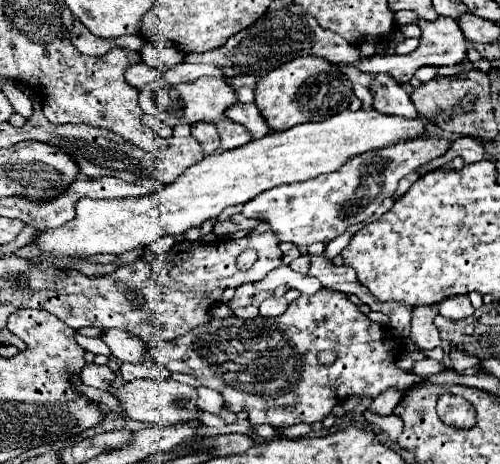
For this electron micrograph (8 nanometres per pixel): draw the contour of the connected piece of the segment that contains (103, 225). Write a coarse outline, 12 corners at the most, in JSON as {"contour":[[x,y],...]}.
{"contour":[[346,109],[216,151],[138,199],[82,197],[54,257],[120,255],[418,139],[436,121]]}

